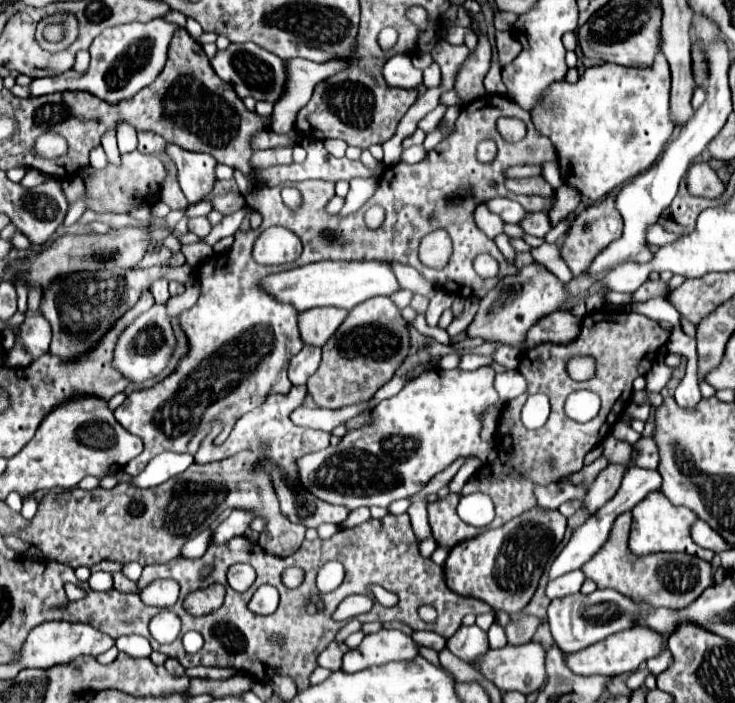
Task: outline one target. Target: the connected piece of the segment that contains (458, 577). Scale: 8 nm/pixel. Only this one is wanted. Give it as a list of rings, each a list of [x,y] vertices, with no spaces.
[[[533,507],[497,529],[461,541],[449,551],[445,561],[447,587],[463,597],[481,599],[495,611],[519,613],[533,597],[543,567],[557,543],[561,543],[565,527],[567,519],[559,511]]]

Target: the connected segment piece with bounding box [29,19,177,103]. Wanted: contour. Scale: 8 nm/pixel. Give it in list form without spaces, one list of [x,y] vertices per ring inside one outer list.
[[[153,19],[149,23],[127,23],[127,25],[109,27],[95,37],[91,45],[91,65],[83,75],[77,73],[75,69],[69,69],[67,73],[55,77],[33,79],[29,85],[31,97],[55,93],[55,91],[89,91],[109,103],[129,99],[137,91],[141,91],[143,87],[155,81],[157,73],[161,71],[161,61],[165,61],[167,45],[175,29],[177,25],[167,23],[163,19]]]

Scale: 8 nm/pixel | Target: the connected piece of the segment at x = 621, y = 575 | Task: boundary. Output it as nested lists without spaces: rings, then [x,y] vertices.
[[[631,511],[617,517],[609,533],[607,543],[581,567],[587,579],[593,579],[599,589],[615,589],[633,601],[647,601],[653,607],[685,607],[693,603],[707,587],[715,583],[713,567],[709,561],[703,561],[685,553],[655,553],[653,561],[643,561],[633,555],[627,547],[631,527]]]

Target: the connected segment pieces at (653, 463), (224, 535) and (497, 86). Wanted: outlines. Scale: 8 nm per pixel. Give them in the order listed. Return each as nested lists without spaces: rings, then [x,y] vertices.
[[[641,437],[633,445],[631,457],[635,459],[635,465],[639,465],[643,469],[657,469],[657,465],[659,465],[659,451],[651,437]]]
[[[233,509],[233,513],[215,529],[215,535],[213,535],[213,541],[215,543],[225,543],[229,541],[231,537],[237,537],[237,535],[243,535],[251,521],[255,519],[257,515],[253,511],[245,511],[245,509]]]
[[[491,61],[491,69],[489,69],[489,73],[487,73],[487,77],[485,77],[483,83],[485,83],[487,93],[501,95],[501,97],[507,95],[505,85],[503,85],[503,81],[501,81],[501,65],[499,65],[499,61]]]

